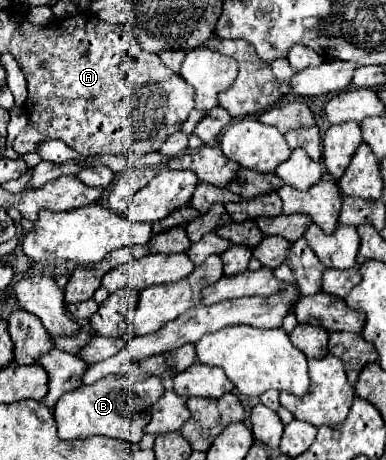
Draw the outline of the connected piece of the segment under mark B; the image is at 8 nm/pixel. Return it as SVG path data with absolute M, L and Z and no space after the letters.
M107 376L91 386L79 386L75 392L65 392L55 404L53 416L59 426L61 440L77 440L87 436L113 436L137 444L143 438L143 428L151 418L151 408L163 394L165 386L159 378L131 380L129 376Z

